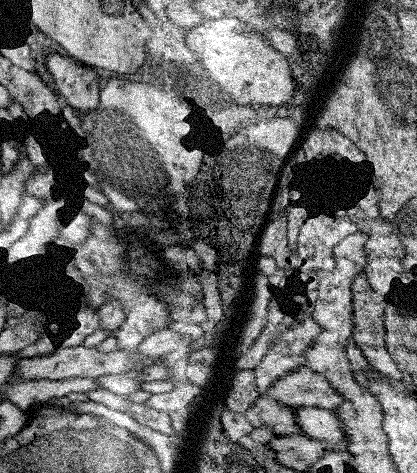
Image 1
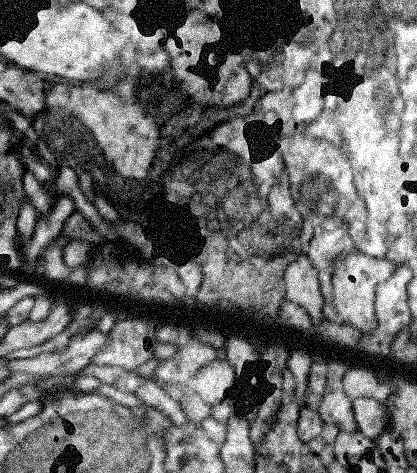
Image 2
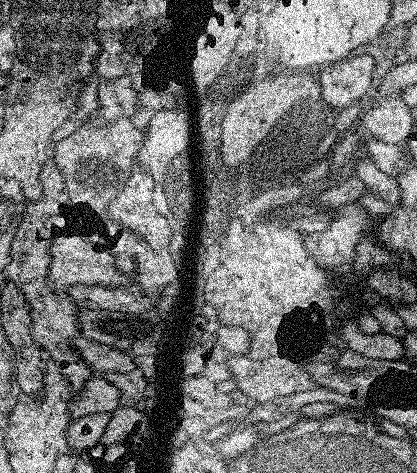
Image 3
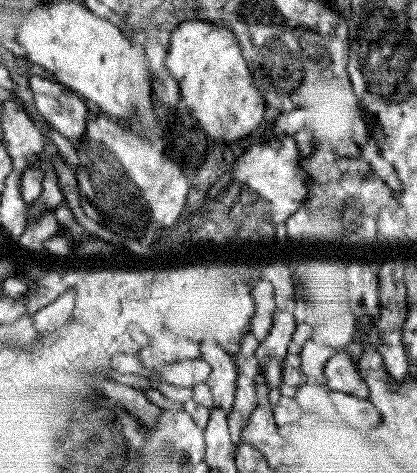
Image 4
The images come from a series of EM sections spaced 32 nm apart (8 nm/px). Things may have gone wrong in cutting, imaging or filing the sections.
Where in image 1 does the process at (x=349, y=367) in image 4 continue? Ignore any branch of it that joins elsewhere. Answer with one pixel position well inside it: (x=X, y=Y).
(x=304, y=390)

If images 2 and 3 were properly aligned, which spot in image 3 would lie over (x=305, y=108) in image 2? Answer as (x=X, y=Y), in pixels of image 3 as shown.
(x=122, y=107)

